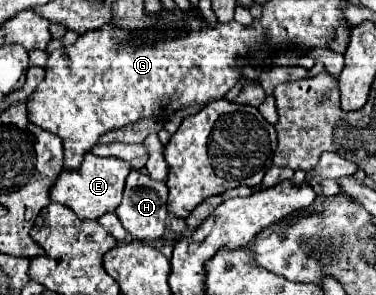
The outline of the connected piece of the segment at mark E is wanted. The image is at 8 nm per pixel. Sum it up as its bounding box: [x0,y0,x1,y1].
[51,154,129,220]

